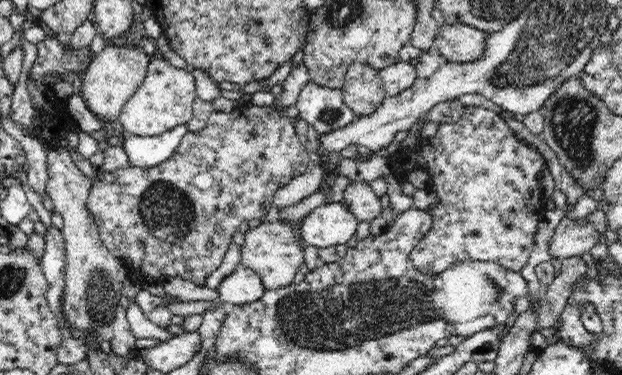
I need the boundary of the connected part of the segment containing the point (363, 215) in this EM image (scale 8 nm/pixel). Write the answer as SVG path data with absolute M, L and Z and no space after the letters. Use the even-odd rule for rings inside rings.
M352 181L344 189L343 203L359 221L373 221L382 214L380 197L375 194L370 183Z

